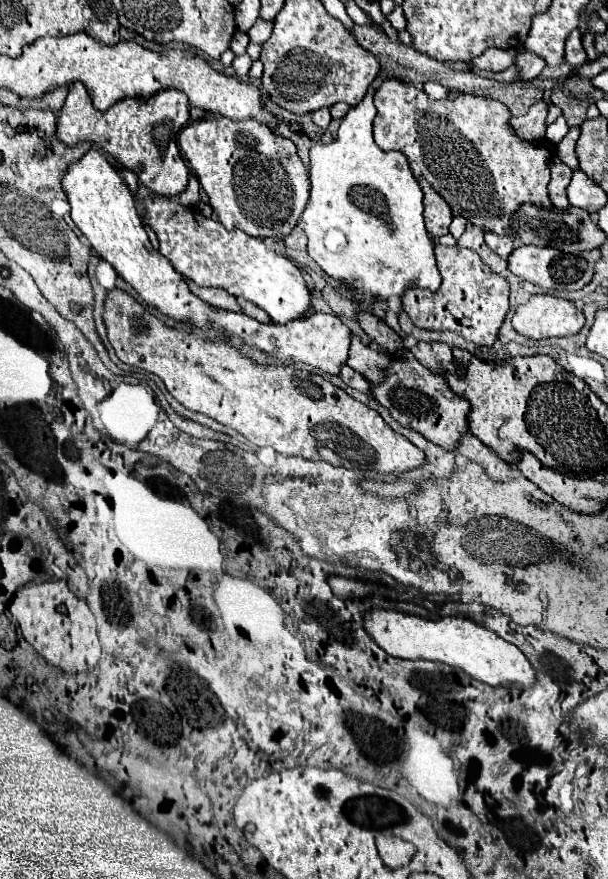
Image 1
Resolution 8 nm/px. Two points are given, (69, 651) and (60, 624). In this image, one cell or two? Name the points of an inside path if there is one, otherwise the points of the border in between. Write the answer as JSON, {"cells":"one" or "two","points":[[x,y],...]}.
{"cells":"one","points":[[56,639]]}

